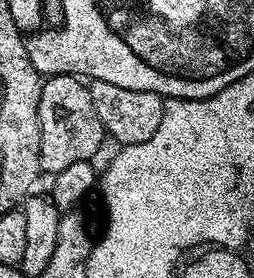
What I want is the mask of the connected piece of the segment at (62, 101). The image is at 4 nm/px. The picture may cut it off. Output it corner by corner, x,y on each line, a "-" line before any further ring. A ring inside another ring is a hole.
55,73
52,79
43,79
41,101
39,102
39,128
41,145
39,146
39,170
54,177
68,165
77,165
77,161
94,160
99,146
105,140
101,117
93,109
91,88
78,75

